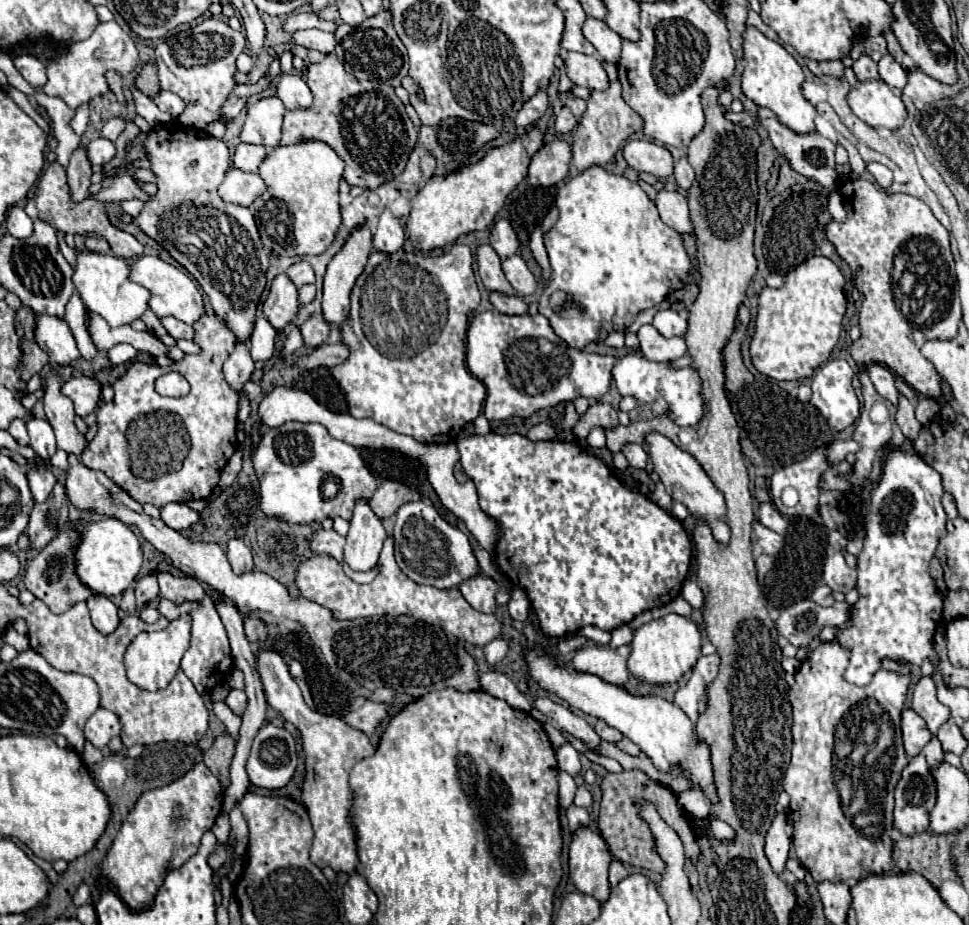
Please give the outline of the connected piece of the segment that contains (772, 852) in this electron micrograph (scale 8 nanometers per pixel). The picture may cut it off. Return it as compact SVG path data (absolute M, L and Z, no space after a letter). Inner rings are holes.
M777 813L765 837L765 855L777 875L785 869L785 859L791 847L791 833L793 833L793 827L787 815Z

